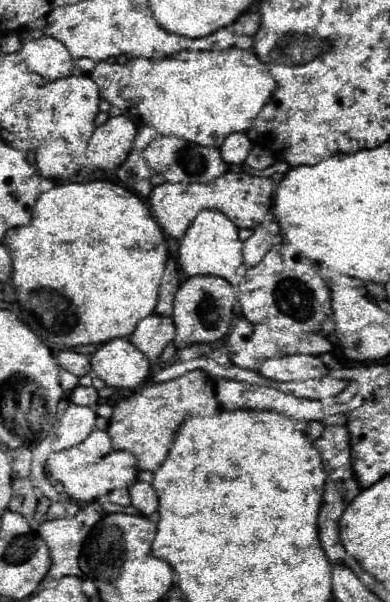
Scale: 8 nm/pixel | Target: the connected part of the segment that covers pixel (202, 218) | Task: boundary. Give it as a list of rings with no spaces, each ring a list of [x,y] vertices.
[[[202,211],[180,239],[177,260],[179,268],[187,277],[214,275],[236,287],[240,281],[236,271],[242,265],[242,241],[238,239],[236,225],[220,211]]]

